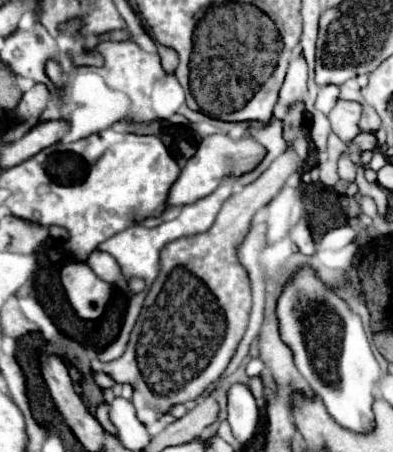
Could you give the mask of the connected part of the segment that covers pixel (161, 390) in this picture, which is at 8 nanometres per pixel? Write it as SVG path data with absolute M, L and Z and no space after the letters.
M300 137L298 141L294 141L270 167L272 167L272 171L266 171L264 175L260 175L254 183L250 183L250 185L246 185L246 187L242 187L242 189L238 189L234 195L230 195L228 199L226 199L226 203L222 205L222 209L220 209L220 213L218 213L218 217L216 217L216 221L214 221L214 225L206 231L206 233L200 233L200 235L194 235L194 237L180 237L178 241L172 241L172 243L168 243L164 249L162 249L162 253L160 253L160 273L158 273L158 277L156 277L156 281L150 285L150 289L148 289L148 293L146 293L146 299L144 299L144 307L142 307L142 311L140 311L140 317L138 317L138 321L136 321L136 325L134 325L134 329L132 329L132 333L130 333L130 341L128 341L128 345L126 345L126 351L124 351L124 355L122 357L118 357L118 359L114 359L114 361L110 361L110 363L104 363L104 373L108 373L112 379L116 379L118 383L130 383L132 385L132 389L134 389L134 393L132 393L132 405L134 405L134 409L136 409L136 417L138 417L138 421L142 421L142 425L152 425L152 423L156 423L164 413L168 413L174 405L178 405L178 403L186 403L186 401L194 401L196 397L200 397L202 395L202 391L210 385L210 383L214 383L222 373L224 373L224 369L226 369L226 365L230 363L230 359L232 359L232 355L236 353L236 347L238 347L238 343L240 343L240 339L242 339L242 335L244 335L244 331L246 331L246 325L248 325L249 316L250 316L250 307L252 307L252 295L250 295L250 279L248 279L248 273L246 273L246 269L242 267L242 263L240 263L240 259L238 259L238 247L240 247L240 243L244 241L244 237L246 237L246 233L248 233L248 229L250 229L250 225L254 216L258 215L260 210L269 205L270 201L278 195L278 191L284 187L284 184L287 181L290 181L291 178L297 176L297 173L301 174L300 169L302 168L305 159L308 155L308 139L306 137Z

